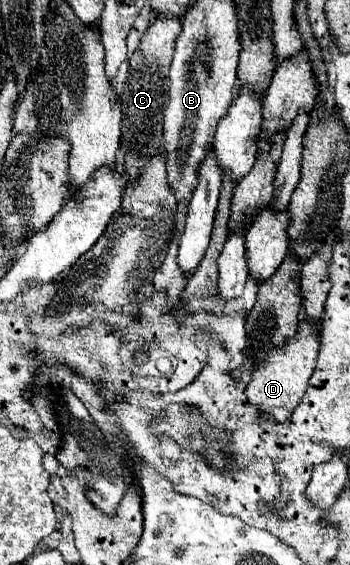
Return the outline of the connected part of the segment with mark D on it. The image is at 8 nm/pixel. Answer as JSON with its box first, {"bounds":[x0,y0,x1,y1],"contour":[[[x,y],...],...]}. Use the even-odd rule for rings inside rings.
{"bounds":[246,321,318,423],"contour":[[[300,321],[298,331],[288,341],[288,345],[280,349],[272,349],[266,363],[254,367],[252,381],[246,387],[248,403],[254,409],[260,409],[260,413],[272,415],[276,423],[288,421],[294,407],[302,401],[302,395],[308,387],[308,379],[316,367],[316,357],[318,357],[318,329],[312,329],[304,321]]]}

